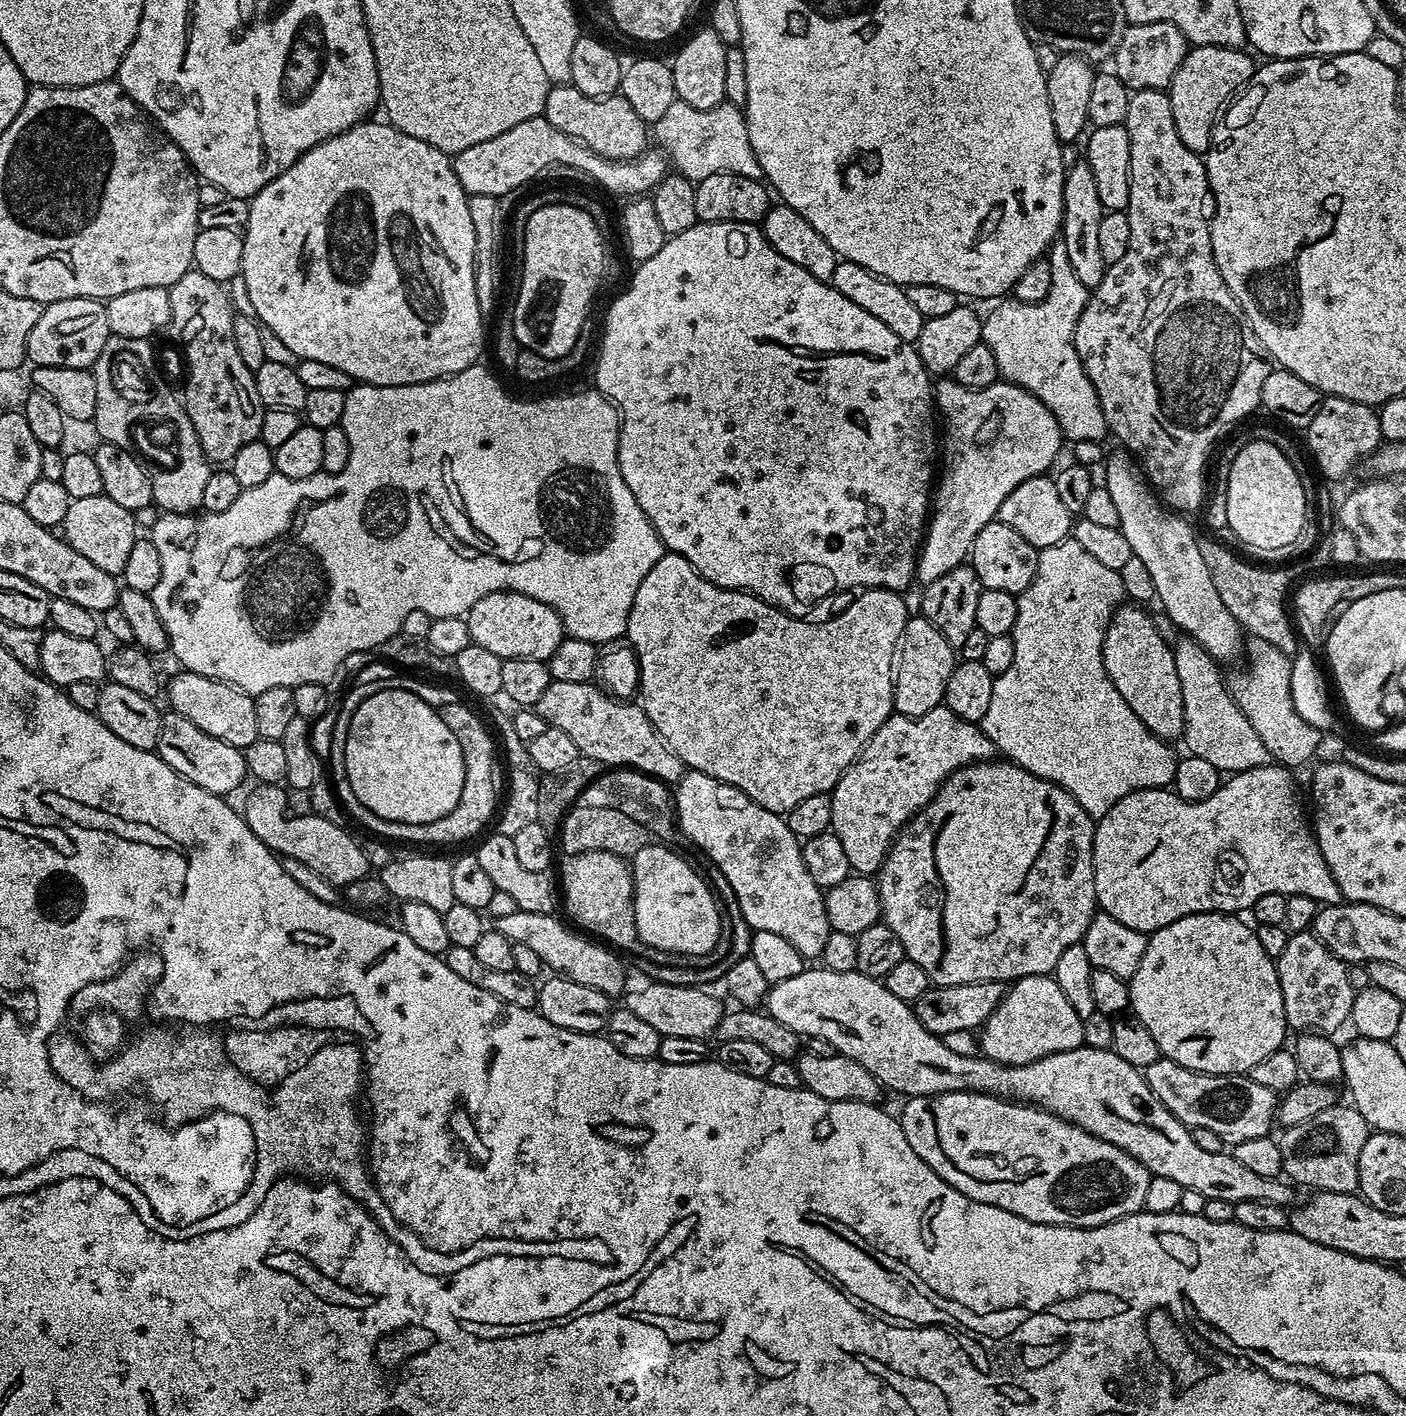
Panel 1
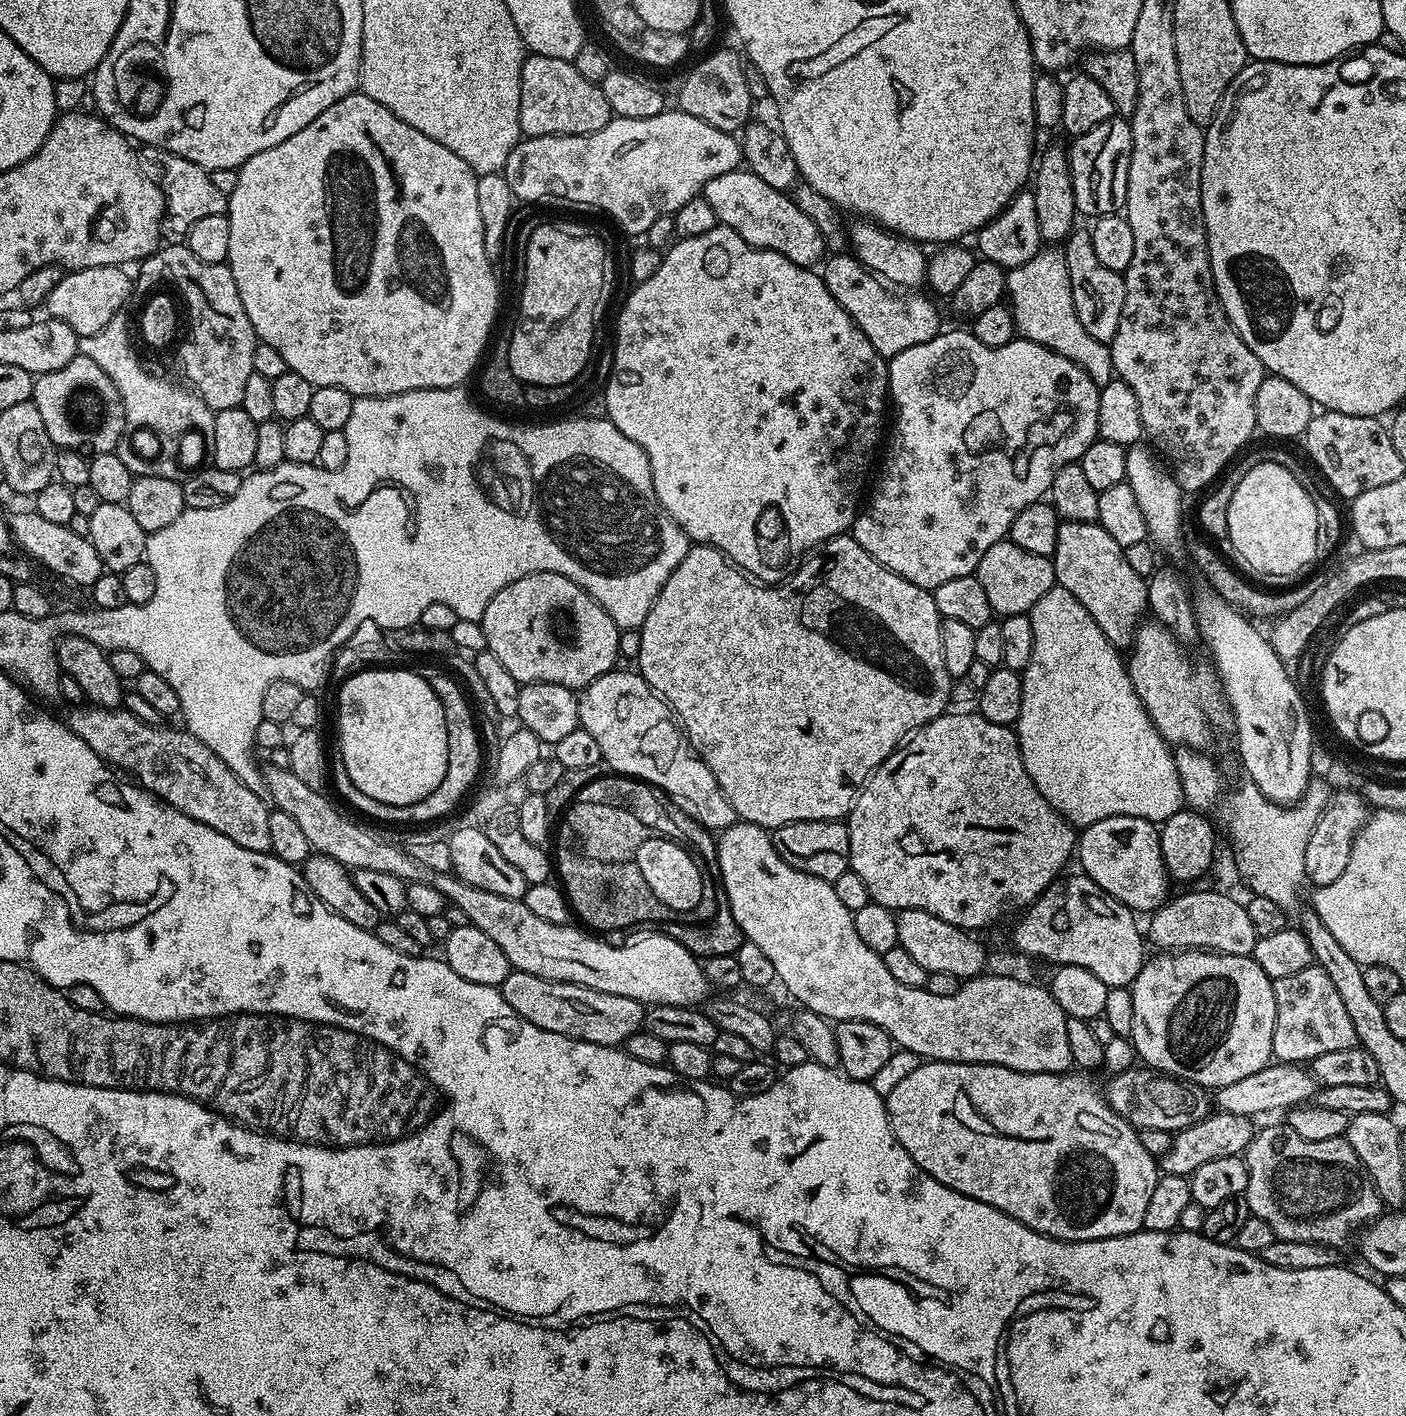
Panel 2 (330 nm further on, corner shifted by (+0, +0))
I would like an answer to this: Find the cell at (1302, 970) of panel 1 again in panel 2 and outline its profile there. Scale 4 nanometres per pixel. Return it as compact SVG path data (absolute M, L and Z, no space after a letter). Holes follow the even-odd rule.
M1313 966L1306 970L1298 970L1298 974L1290 974L1287 978L1278 978L1272 981L1272 989L1276 1007L1272 1055L1279 1063L1303 1065L1305 1062L1318 1058L1318 1054L1357 1047L1354 1022L1350 1022L1350 1014L1346 1014L1346 1005L1342 1003L1338 989L1334 987L1334 982L1330 982L1330 974L1326 974L1324 968Z

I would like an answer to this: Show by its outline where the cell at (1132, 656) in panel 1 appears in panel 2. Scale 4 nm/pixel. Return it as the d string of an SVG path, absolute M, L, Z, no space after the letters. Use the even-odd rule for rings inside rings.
M1066 520L1058 526L1058 546L1050 559L1056 571L1057 585L1070 590L1070 594L1074 594L1074 598L1078 598L1078 602L1090 610L1090 618L1098 622L1098 630L1106 634L1108 641L1117 646L1131 645L1136 629L1148 612L1148 582L1145 577L1134 574L1130 562L1126 562L1124 548L1118 546L1118 542L1114 542L1114 538L1110 538L1110 534L1106 534L1098 523Z

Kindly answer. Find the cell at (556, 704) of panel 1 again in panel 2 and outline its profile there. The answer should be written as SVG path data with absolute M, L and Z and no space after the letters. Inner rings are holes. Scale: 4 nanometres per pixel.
M613 670L602 674L594 682L590 682L579 693L578 714L580 715L580 727L598 741L598 747L602 749L602 761L609 764L613 773L622 776L631 776L644 783L660 788L665 794L675 800L676 805L690 818L694 818L704 828L709 830L723 830L729 828L731 824L737 823L738 817L734 806L722 794L722 786L718 786L718 778L702 762L699 756L692 750L692 745L688 743L673 711L661 696L650 687L639 671L620 672Z

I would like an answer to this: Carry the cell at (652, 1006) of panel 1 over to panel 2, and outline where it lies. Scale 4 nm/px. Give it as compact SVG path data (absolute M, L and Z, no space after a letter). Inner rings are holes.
M515 970L509 972L498 987L502 998L510 1002L510 1010L517 1012L526 1022L534 1022L534 1026L542 1026L542 1030L550 1030L575 1040L615 1048L644 1027L645 1005L634 998L622 998L622 994L606 994L586 986L554 982Z

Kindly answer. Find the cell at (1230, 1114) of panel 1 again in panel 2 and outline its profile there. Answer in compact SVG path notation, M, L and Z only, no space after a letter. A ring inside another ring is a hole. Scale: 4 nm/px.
M1133 1066L1111 1078L1106 1091L1108 1105L1137 1130L1149 1128L1175 1134L1210 1115L1209 1093L1198 1084L1189 1084L1187 1080L1161 1074L1147 1066Z

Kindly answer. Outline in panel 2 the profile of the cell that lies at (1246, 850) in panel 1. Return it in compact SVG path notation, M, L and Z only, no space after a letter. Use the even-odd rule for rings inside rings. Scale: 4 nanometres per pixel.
M1115 816L1094 822L1079 833L1078 860L1079 856L1083 875L1133 913L1151 914L1169 899L1170 877L1160 849L1160 829L1146 818Z

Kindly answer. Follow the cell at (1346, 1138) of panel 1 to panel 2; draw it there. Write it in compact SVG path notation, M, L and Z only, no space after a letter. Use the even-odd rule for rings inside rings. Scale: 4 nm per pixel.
M1283 1123L1253 1135L1242 1159L1248 1165L1249 1213L1270 1225L1277 1240L1314 1242L1339 1249L1382 1212L1382 1201L1347 1139L1309 1142Z

